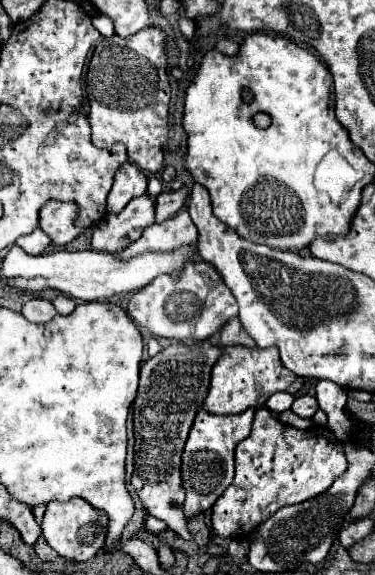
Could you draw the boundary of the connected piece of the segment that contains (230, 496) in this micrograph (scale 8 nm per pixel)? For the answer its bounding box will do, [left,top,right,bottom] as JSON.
[213,408,347,540]

